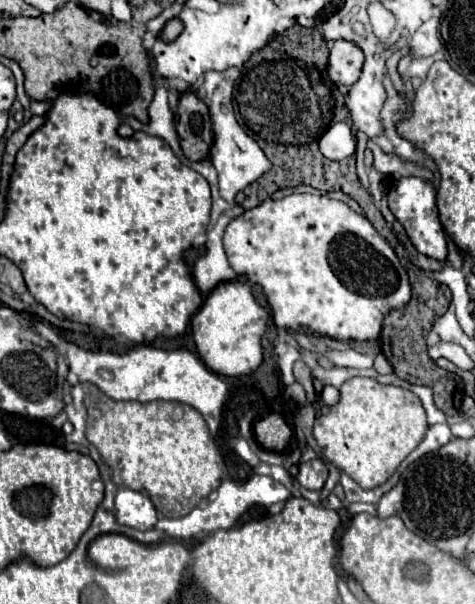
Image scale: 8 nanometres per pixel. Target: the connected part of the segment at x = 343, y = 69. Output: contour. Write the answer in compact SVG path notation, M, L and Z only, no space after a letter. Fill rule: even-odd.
M335 40L329 54L327 72L335 84L351 86L359 80L361 68L365 64L365 54L355 42Z

